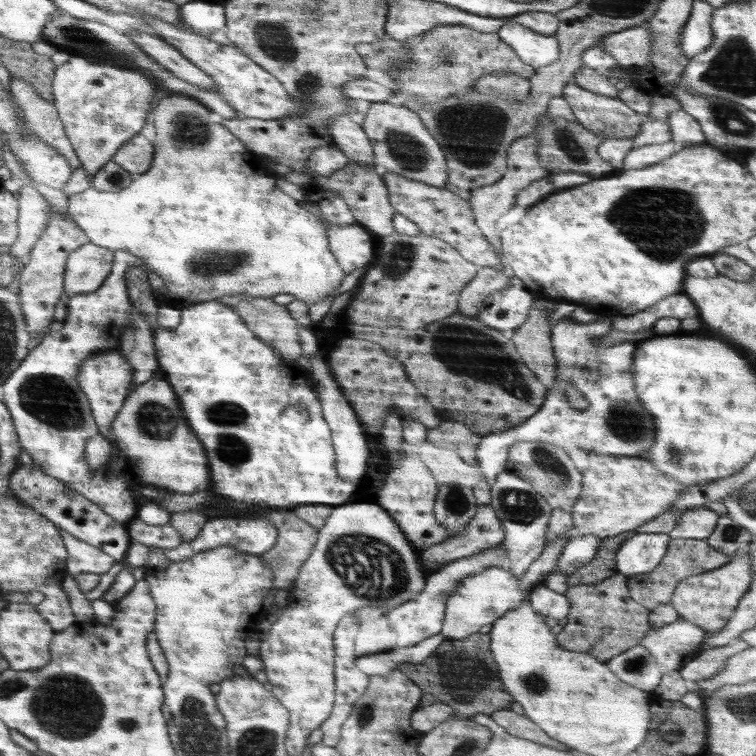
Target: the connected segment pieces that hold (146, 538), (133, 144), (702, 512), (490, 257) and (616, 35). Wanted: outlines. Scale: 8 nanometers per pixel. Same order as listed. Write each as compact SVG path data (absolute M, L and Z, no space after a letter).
M134 517L126 526L133 543L152 545L162 550L171 550L182 544L182 535L170 523L150 526L140 518Z
M139 133L122 144L120 151L115 153L114 162L123 165L129 173L144 174L152 164L154 153L152 142Z
M712 509L689 510L676 519L676 525L669 532L669 537L671 539L706 539L712 534L720 517Z
M382 172L382 178L388 189L390 204L396 212L416 222L422 233L452 245L466 260L477 264L479 268L500 268L494 246L490 242L484 242L483 232L474 221L470 201L452 194L447 188L436 188L416 180L408 180L392 172Z
M644 24L608 33L596 44L606 50L612 58L618 60L618 65L624 68L643 66L648 63L652 34Z

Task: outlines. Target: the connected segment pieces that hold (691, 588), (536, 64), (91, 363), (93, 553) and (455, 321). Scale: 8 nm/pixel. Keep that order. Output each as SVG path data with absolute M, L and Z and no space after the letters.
M745 548L738 554L735 553L728 564L681 580L670 599L670 604L680 613L682 619L700 626L706 635L710 636L726 627L740 599L748 591L750 583L752 568L749 548Z
M516 22L504 24L497 35L532 69L548 67L560 55L560 44L556 36L538 34Z
M119 349L100 351L80 365L78 376L80 390L90 401L91 412L94 414L96 424L99 425L99 433L103 434L105 438L112 437L110 423L123 411L124 402L131 393L132 374L134 374L132 365L126 361L126 357Z
M60 529L60 536L68 548L68 572L72 577L80 573L104 574L115 564L115 558L108 556L102 549L88 541L72 536L64 529Z
M454 314L426 324L417 330L407 330L400 326L350 324L346 334L351 338L378 344L388 355L398 359L405 366L410 382L422 396L426 397L433 409L470 414L468 418L460 418L458 414L458 418L450 418L450 420L462 422L478 436L484 437L488 434L504 432L508 428L512 429L535 416L544 405L548 389L524 364L512 340L509 340L509 334L486 326L476 317L460 317Z

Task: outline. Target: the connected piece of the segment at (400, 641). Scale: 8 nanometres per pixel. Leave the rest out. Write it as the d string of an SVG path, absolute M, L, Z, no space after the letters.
M491 552L474 558L468 559L465 557L454 560L426 578L426 585L424 585L424 589L422 589L422 592L418 594L416 599L387 610L385 615L389 620L391 628L396 632L397 646L408 647L422 642L438 640L445 617L446 599L456 589L458 581L468 577L468 575L480 573L480 571L484 571L488 567L498 566L501 557L501 555Z

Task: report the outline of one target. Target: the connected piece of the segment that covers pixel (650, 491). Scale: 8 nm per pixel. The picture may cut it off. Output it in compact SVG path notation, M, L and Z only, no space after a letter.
M594 452L588 456L588 470L584 472L582 486L584 488L572 508L572 534L574 537L594 534L600 539L620 535L664 514L680 491L686 489L658 472L650 460L622 455L598 456Z

